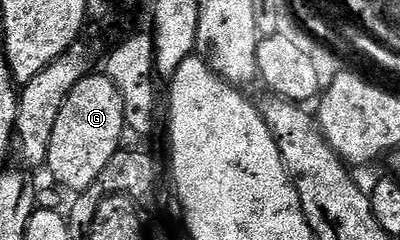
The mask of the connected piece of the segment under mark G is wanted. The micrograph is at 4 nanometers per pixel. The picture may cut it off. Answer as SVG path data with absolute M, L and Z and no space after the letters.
M89 73L74 85L62 105L62 113L58 113L54 137L50 137L46 170L66 190L81 193L94 183L116 151L121 150L120 138L124 133L123 97L118 85L105 73Z

